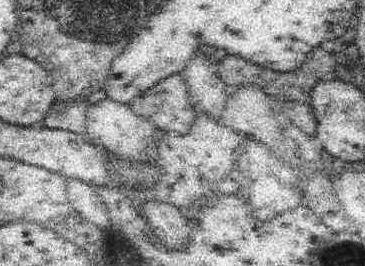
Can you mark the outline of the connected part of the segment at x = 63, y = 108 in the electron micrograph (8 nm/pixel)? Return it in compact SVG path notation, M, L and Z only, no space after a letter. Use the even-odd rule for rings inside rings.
M55 101L51 111L44 117L41 126L68 130L85 135L85 115L89 101Z

